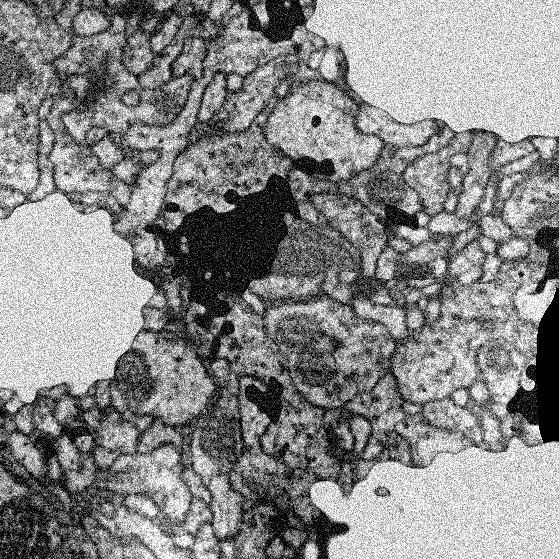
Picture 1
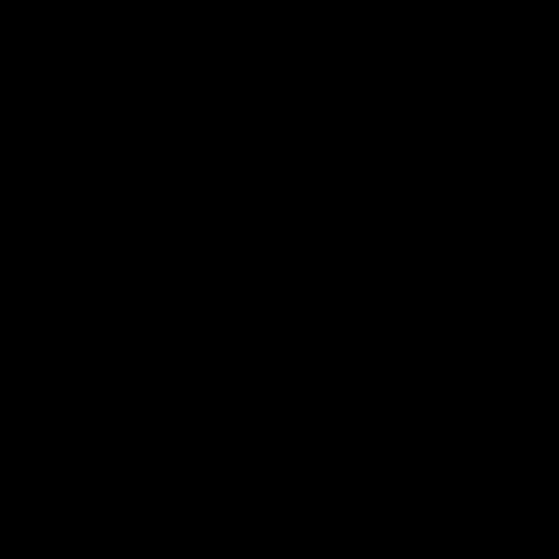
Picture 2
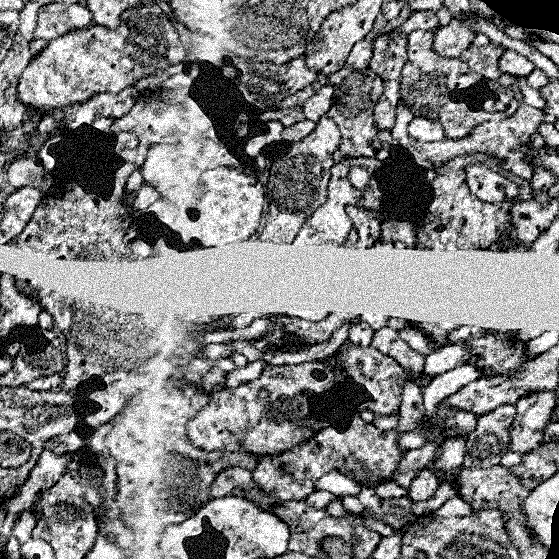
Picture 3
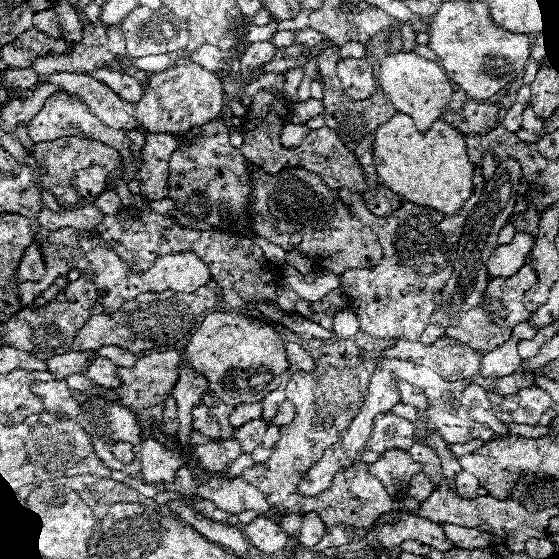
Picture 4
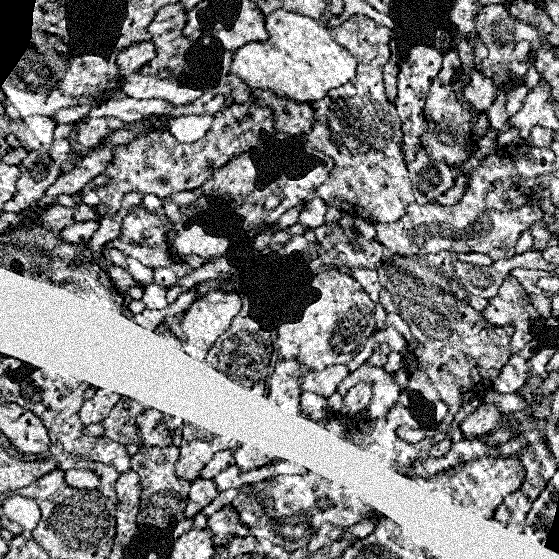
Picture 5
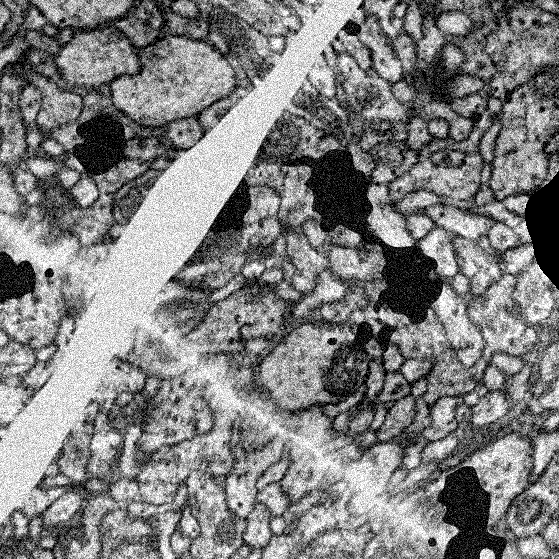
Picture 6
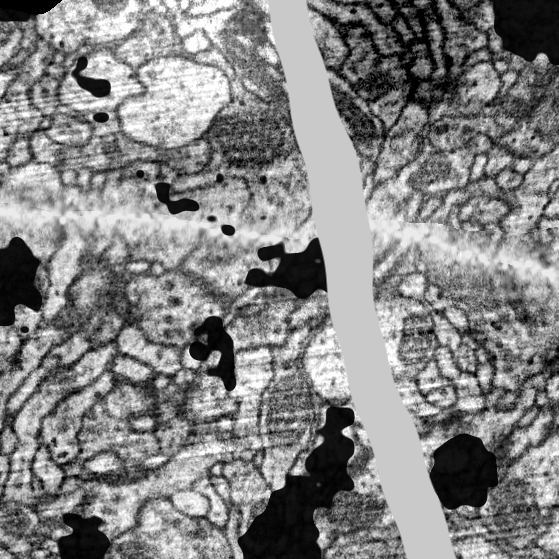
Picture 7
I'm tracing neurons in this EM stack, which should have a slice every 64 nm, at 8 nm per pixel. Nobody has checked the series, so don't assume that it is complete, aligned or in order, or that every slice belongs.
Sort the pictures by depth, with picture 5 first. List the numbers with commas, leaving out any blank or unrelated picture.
5, 3, 7, 4, 6, 1

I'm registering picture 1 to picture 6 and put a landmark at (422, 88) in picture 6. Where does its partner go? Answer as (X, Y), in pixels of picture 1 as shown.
(116, 90)

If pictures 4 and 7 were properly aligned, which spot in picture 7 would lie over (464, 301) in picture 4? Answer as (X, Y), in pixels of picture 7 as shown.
(358, 107)

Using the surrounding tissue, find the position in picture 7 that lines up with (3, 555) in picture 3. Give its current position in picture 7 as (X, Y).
(426, 27)

